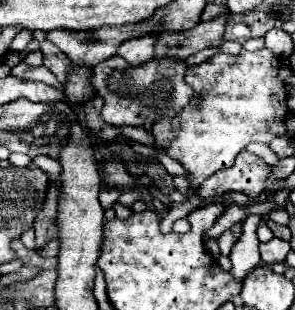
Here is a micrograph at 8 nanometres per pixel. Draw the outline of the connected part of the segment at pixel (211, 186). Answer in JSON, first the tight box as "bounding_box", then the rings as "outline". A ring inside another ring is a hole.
{"bounding_box":[197,149,271,198],"outline":[[[243,149],[243,153],[239,153],[231,169],[213,173],[209,179],[199,185],[197,191],[202,198],[221,195],[225,191],[243,191],[251,197],[253,195],[259,197],[269,175],[271,175],[271,165],[267,165],[255,153]]]}

